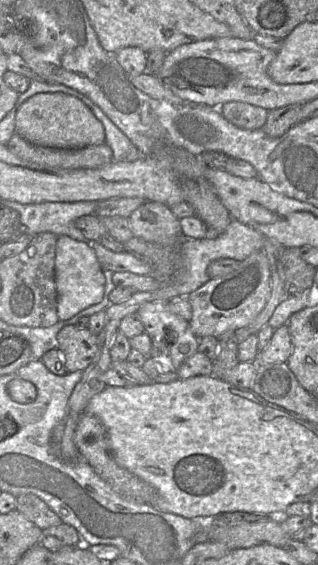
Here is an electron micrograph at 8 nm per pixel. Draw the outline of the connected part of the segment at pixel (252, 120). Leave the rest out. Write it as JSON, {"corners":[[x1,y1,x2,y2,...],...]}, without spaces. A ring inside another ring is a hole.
{"corners":[[238,101,227,102,218,110,230,123,245,130,262,129,269,113,261,107]]}

